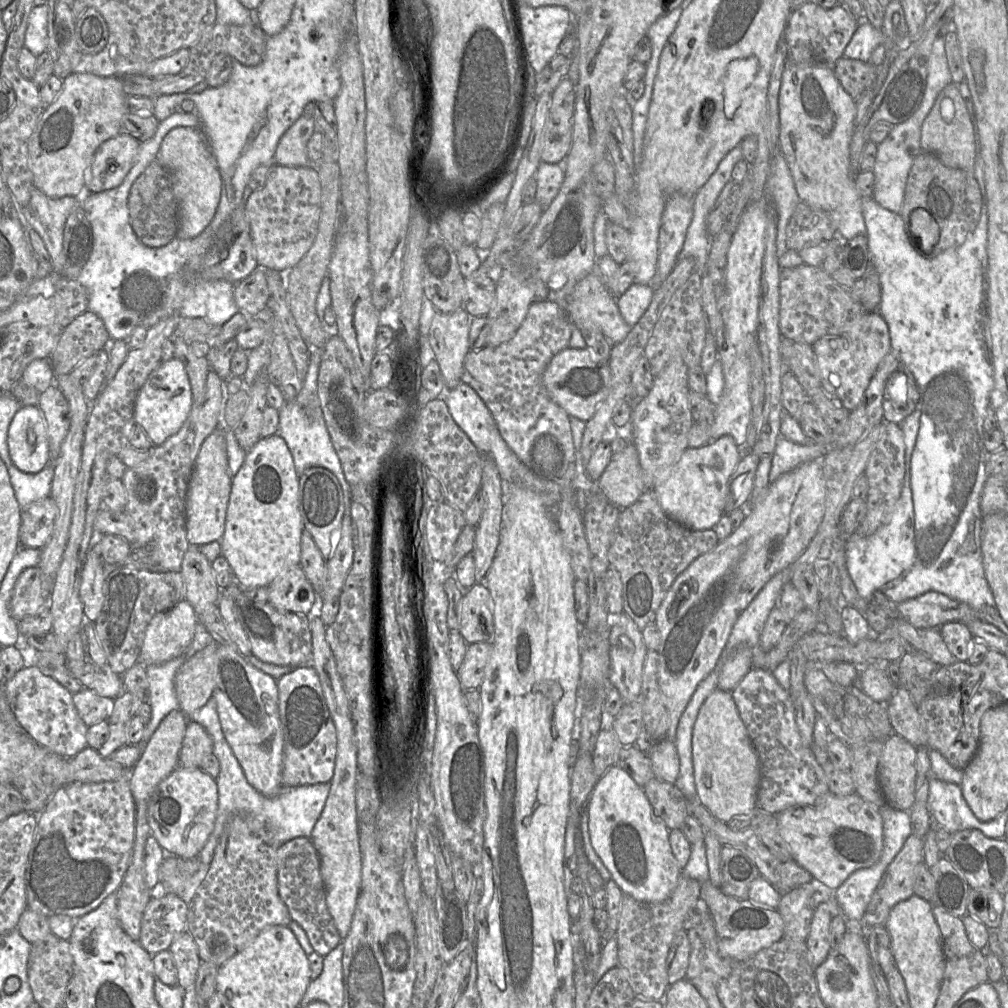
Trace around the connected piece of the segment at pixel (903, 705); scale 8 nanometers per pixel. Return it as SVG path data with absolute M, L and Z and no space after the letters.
M897 687L886 705L894 733L902 736L916 748L926 746L927 735L917 707L908 690Z

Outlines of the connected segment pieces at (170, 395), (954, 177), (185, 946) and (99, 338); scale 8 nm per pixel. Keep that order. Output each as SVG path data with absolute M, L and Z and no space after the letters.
M173 358L162 362L148 377L138 393L134 420L148 437L153 446L163 444L176 434L187 419L193 406L189 378L181 361Z
M922 151L911 166L899 214L910 243L919 252L919 244L910 232L910 217L918 209L927 211L940 229L938 243L928 253L921 254L923 257L934 258L948 249L962 245L975 230L982 209L982 195L973 172L947 167L937 155Z
M186 930L178 935L169 948L178 973L178 985L187 989L195 987L197 973L201 964L198 946Z
M92 311L77 316L62 331L49 358L55 376L70 374L82 361L108 349L111 338L102 319Z

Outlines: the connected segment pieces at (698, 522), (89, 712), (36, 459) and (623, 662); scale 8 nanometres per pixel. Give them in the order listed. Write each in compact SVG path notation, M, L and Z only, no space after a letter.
M730 435L698 448L688 447L652 488L664 513L693 530L713 529L725 513L727 485L740 460L740 450Z
M83 688L80 692L73 694L73 702L79 716L90 727L108 719L112 711L113 699Z
M37 405L22 406L8 430L8 450L22 472L36 474L50 464L47 426Z
M622 612L618 621L610 628L608 641L610 643L609 683L619 691L624 703L632 702L641 693L642 672L648 650L643 641L641 630L631 618Z

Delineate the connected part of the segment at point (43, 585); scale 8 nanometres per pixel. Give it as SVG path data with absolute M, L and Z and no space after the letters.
M37 566L25 569L19 575L14 585L13 595L10 601L11 616L18 622L48 606L53 589L53 582L54 578L46 576Z

